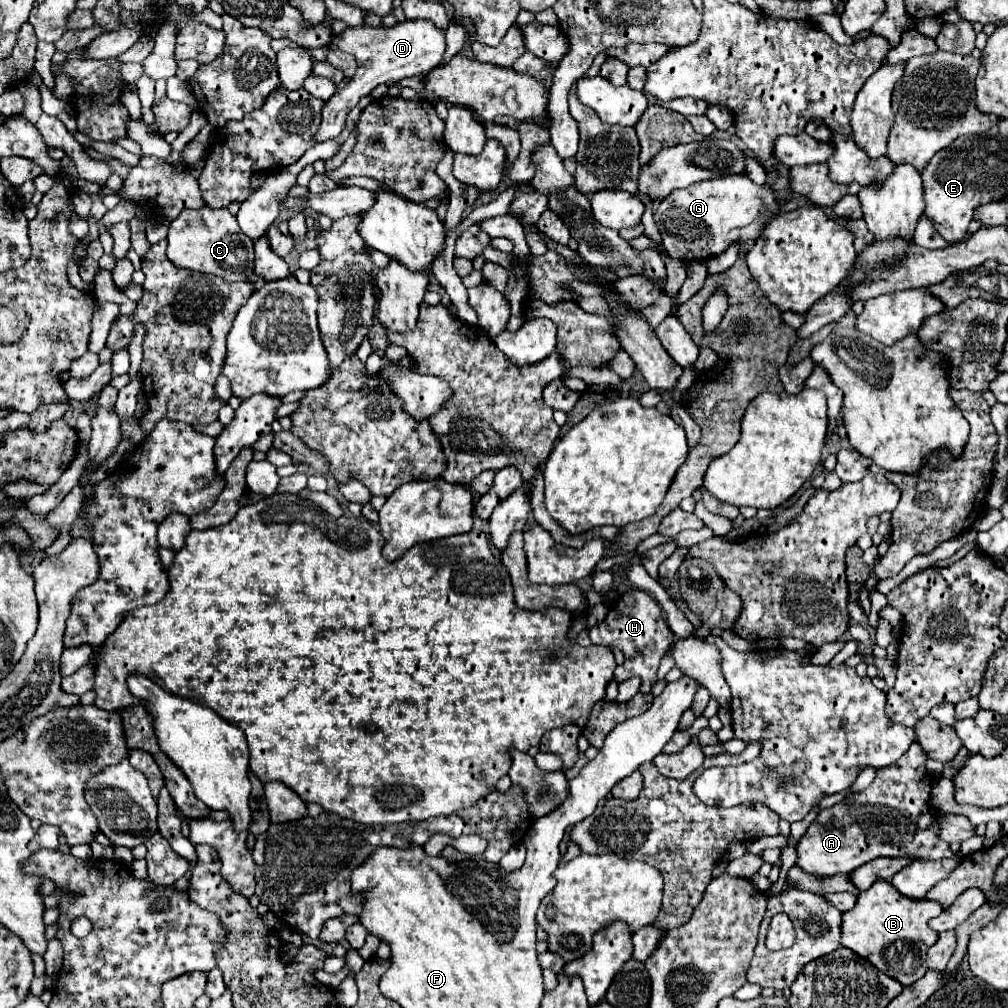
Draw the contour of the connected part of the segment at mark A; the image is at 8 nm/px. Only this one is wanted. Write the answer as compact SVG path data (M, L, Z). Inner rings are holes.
M917 742L891 766L877 770L873 784L869 784L863 792L849 794L849 800L841 800L839 804L821 810L813 824L803 834L797 844L797 866L813 876L833 876L833 874L851 874L859 866L879 858L879 856L911 856L921 860L937 860L937 858L953 858L955 852L947 842L939 840L939 826L935 826L935 812L929 806L931 794L931 776L925 770L927 756L921 752Z

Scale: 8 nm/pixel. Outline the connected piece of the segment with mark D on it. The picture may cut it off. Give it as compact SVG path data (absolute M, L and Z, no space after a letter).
M403 20L397 22L393 28L385 26L357 26L347 28L341 36L331 40L331 46L351 52L357 60L357 72L347 86L343 86L337 94L333 94L323 110L321 110L321 124L313 136L313 142L325 142L329 138L337 138L345 128L345 118L349 110L359 102L359 98L367 96L377 84L393 84L405 76L421 76L427 70L435 68L443 54L445 54L445 32L439 30L429 20Z

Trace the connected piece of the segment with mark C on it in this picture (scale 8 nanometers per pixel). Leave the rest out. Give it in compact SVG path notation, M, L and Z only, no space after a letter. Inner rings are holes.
M203 206L199 210L183 210L171 222L167 240L167 258L179 268L217 274L227 282L249 280L253 276L253 240L239 230L235 216L227 208Z

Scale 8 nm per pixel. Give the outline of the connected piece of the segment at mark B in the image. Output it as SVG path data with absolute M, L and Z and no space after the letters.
M875 880L869 890L859 894L857 906L843 914L841 944L867 958L873 966L899 980L903 986L909 986L927 972L927 950L937 940L937 934L927 922L939 916L941 910L939 902L911 900L897 892L887 880Z

